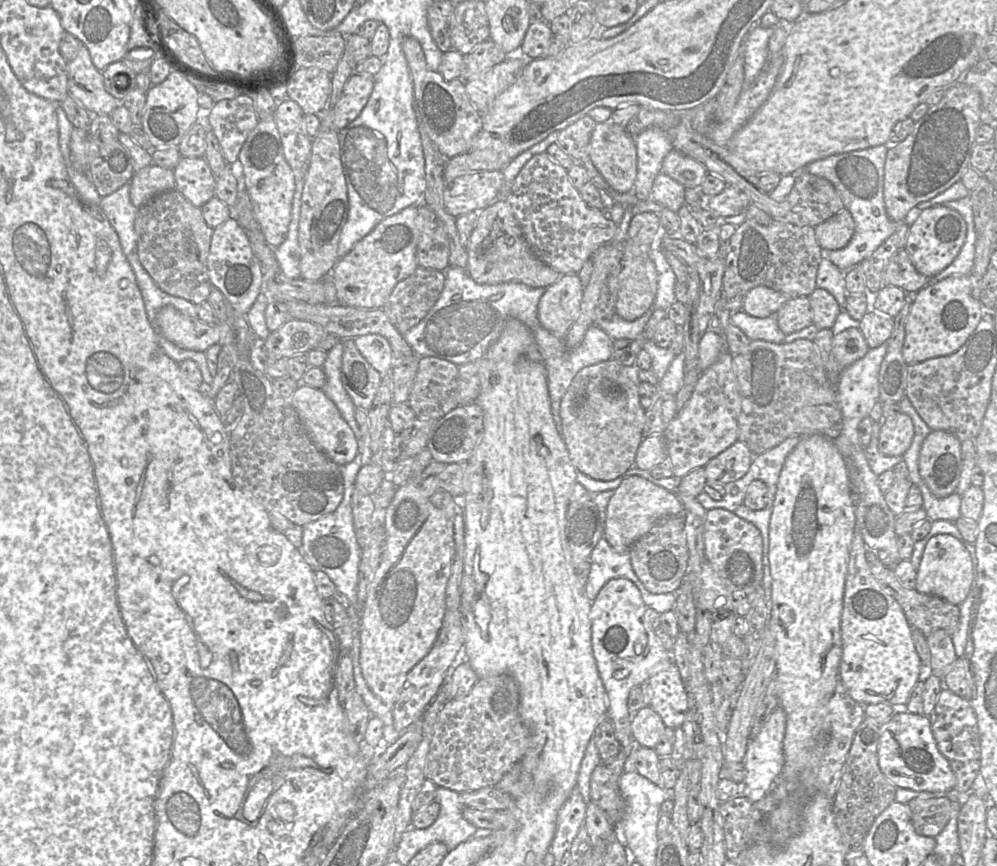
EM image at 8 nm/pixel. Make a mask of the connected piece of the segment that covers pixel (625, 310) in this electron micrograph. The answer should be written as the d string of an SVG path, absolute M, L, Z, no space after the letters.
M654 212L638 213L632 217L625 239L621 271L618 274L618 298L616 314L632 321L641 317L653 304L658 286L658 273L650 258L651 244L661 225L658 214Z

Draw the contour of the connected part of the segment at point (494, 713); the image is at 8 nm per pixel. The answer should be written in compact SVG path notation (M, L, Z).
M511 675L478 679L463 698L448 699L434 725L425 777L457 793L495 786L517 764L531 744L531 733L519 713L519 687Z

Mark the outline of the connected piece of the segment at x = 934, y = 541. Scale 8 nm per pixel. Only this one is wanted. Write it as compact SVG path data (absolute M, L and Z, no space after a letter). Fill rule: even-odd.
M938 534L927 542L917 570L915 589L920 593L938 596L954 605L960 605L973 592L971 557L958 539L950 534Z

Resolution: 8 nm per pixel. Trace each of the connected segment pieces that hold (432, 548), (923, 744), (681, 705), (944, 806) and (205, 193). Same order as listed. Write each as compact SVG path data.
M426 447L418 455L414 457L411 479L405 484L398 486L395 495L389 506L383 512L384 526L384 543L379 565L373 575L372 581L368 585L366 599L361 610L360 621L360 666L364 680L370 690L384 704L393 706L398 700L401 691L405 685L407 675L410 670L422 660L432 648L437 639L442 626L442 621L446 610L446 588L450 577L451 554L449 546L449 535L447 528L447 520L444 511L435 507L429 498L425 497L420 490L419 478L423 470L433 461L431 452Z
M895 712L888 722L880 726L878 765L895 787L917 792L948 793L956 784L949 762L937 747L929 717L918 713Z
M672 662L667 669L657 672L645 682L648 682L652 689L649 707L661 716L666 727L682 727L688 712L688 696L677 665Z
M948 797L915 798L907 805L915 831L932 838L943 830L953 813L953 803Z
M181 157L174 178L175 189L196 207L215 196L217 178L204 157Z

